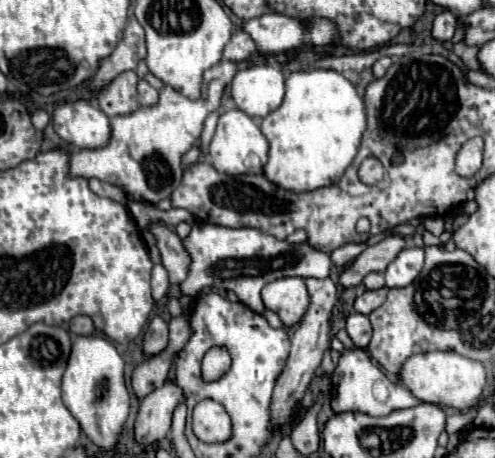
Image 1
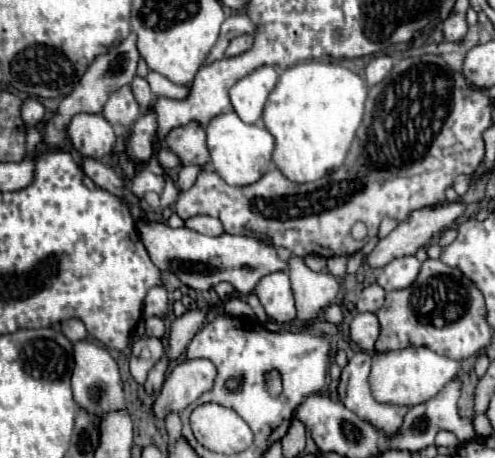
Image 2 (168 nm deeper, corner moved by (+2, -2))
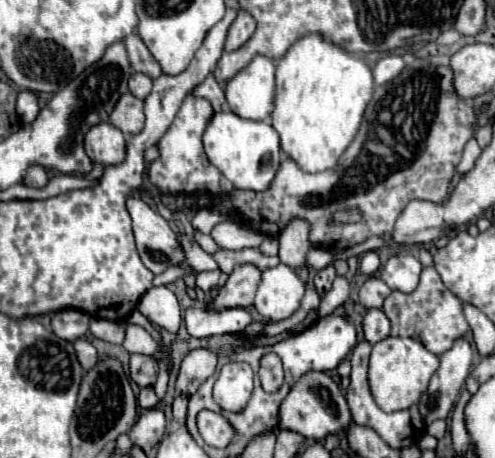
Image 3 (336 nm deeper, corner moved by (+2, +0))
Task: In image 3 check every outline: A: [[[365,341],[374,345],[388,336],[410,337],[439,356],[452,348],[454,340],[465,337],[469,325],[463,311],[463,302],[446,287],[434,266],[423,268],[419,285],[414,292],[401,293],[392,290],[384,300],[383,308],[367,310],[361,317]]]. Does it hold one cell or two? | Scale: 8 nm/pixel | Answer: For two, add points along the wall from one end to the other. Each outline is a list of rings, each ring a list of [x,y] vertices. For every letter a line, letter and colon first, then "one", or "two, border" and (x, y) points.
A: two, border (383, 308), (383, 313), (389, 320), (391, 335)

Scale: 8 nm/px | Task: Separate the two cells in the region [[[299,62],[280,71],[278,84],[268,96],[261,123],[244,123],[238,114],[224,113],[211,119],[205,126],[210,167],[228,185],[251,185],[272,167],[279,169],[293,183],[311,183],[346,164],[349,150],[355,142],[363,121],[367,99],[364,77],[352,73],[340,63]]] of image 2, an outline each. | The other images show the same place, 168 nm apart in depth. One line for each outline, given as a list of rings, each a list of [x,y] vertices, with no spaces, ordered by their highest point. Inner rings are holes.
[[[317,60],[299,62],[280,71],[278,84],[268,96],[262,116],[262,126],[272,134],[275,144],[271,157],[272,167],[279,169],[293,183],[311,183],[322,179],[331,171],[346,164],[349,150],[355,142],[358,128],[363,121],[367,99],[364,77],[352,73],[340,63],[316,63]]]
[[[224,113],[211,119],[205,126],[210,167],[228,185],[251,185],[271,170],[275,140],[263,126],[244,123],[238,114]]]

